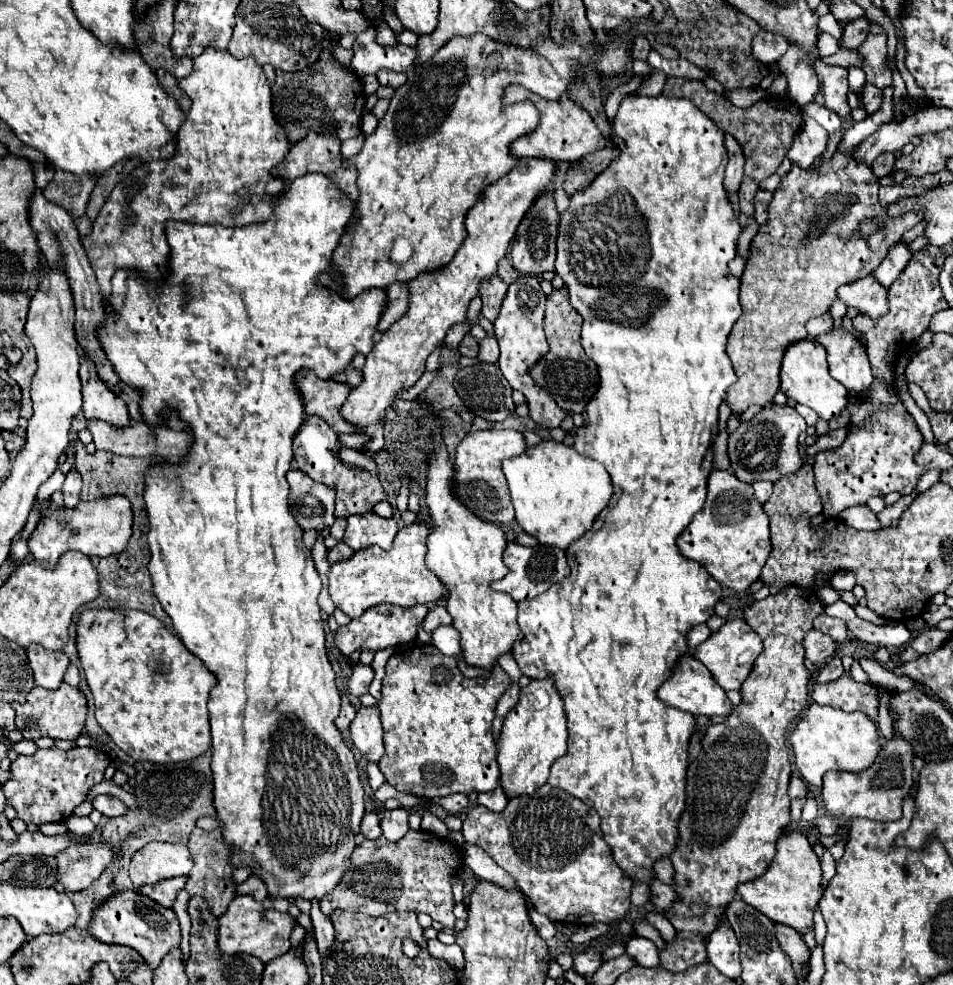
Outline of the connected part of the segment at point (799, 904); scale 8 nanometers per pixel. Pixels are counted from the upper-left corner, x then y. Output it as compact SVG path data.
M793 830L793 832L785 832L777 840L777 854L775 854L773 862L769 864L767 872L757 880L751 880L751 882L745 882L743 886L739 886L737 894L741 896L741 900L751 904L755 910L763 912L773 922L791 926L801 936L805 936L813 928L815 906L823 894L821 876L823 876L821 864L819 864L817 854L813 852L809 840L805 838L805 834Z

